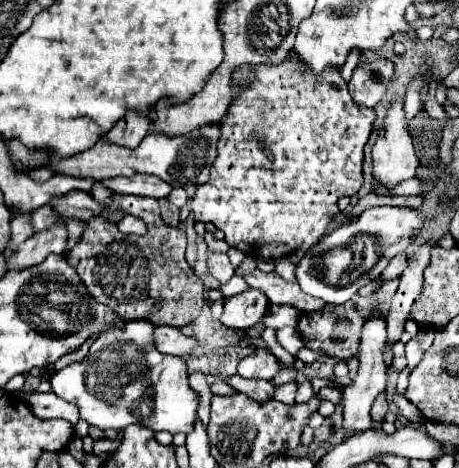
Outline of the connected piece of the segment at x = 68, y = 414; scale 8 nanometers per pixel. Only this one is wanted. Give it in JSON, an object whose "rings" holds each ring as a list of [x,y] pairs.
{"rings":[[[33,391],[33,393],[23,395],[23,401],[41,419],[67,419],[71,425],[75,425],[79,421],[79,409],[73,403],[59,399],[53,391],[49,391],[49,393]]]}

